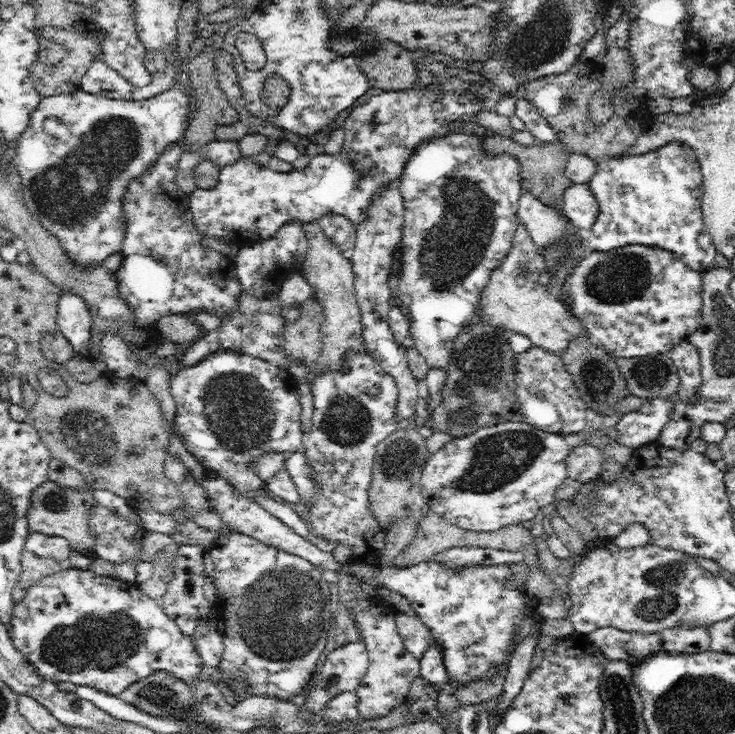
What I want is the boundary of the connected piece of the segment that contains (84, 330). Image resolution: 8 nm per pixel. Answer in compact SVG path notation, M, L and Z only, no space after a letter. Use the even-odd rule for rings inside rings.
M60 292L57 308L57 328L73 346L74 357L90 357L92 317L83 298L77 294Z

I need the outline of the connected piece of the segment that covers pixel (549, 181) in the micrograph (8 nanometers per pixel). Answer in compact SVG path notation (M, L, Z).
M494 135L483 137L483 147L487 154L502 152L514 156L521 163L520 182L523 191L532 194L542 204L556 210L562 217L566 217L564 209L562 209L562 202L564 202L564 192L570 189L573 182L565 172L569 154L558 140L555 143L536 142L534 146L521 146L518 142L514 142L512 138Z

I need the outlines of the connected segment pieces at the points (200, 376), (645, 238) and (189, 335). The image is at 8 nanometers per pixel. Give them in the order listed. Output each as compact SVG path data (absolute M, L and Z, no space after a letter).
M218 350L171 377L170 392L176 406L175 430L184 447L207 470L207 477L211 474L211 478L217 476L228 479L238 492L258 490L265 483L251 466L256 457L268 451L291 454L303 450L300 425L302 408L298 387L298 379L290 371L271 362L231 350Z
M674 140L674 142L662 146L660 149L652 150L652 152L648 152L648 154L642 154L642 156L624 156L624 158L620 158L619 156L611 157L608 162L600 162L600 164L598 164L596 174L592 176L592 179L590 179L590 182L588 183L588 186L590 186L590 193L594 195L594 199L596 199L598 205L600 205L600 212L598 213L598 218L596 219L594 226L592 226L591 229L585 230L585 243L589 251L607 251L617 249L621 246L646 245L670 250L670 252L674 253L678 259L686 263L690 269L697 271L698 273L702 273L713 267L716 258L715 256L718 254L718 251L708 232L708 228L706 228L706 225L704 224L701 211L703 196L702 168L700 167L700 163L698 163L698 159L696 159L696 156L690 149L691 147L689 145L687 146L684 142Z
M166 314L155 322L155 328L162 338L170 339L183 348L198 340L203 334L202 327L184 314Z

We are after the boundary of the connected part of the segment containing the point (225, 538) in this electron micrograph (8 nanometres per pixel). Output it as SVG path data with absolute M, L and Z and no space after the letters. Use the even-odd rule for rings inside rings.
M238 531L220 535L208 551L215 566L212 581L217 590L213 618L225 645L223 660L219 664L222 680L236 681L242 677L242 681L248 681L249 686L234 692L237 702L249 696L262 695L282 701L293 696L300 699L316 672L316 662L326 648L327 633L334 626L328 582L309 560Z

